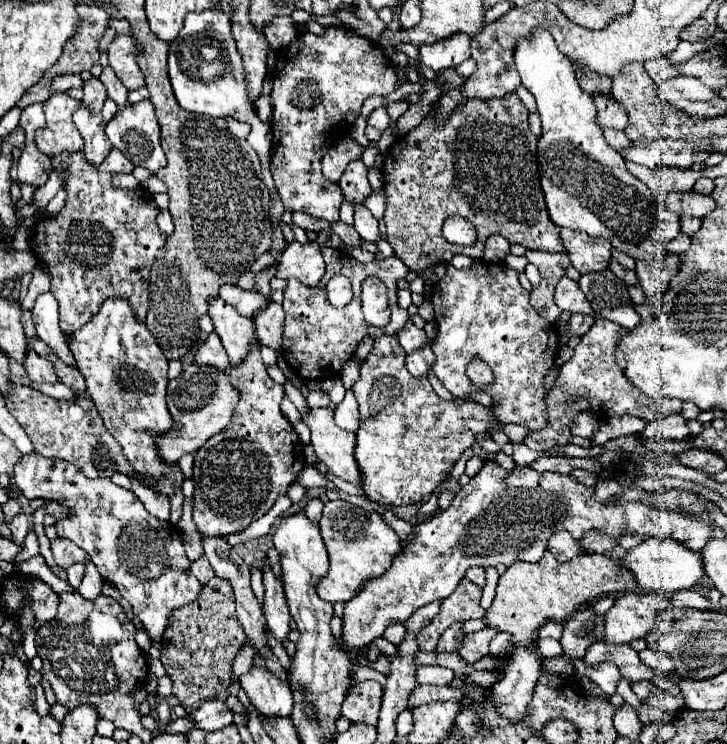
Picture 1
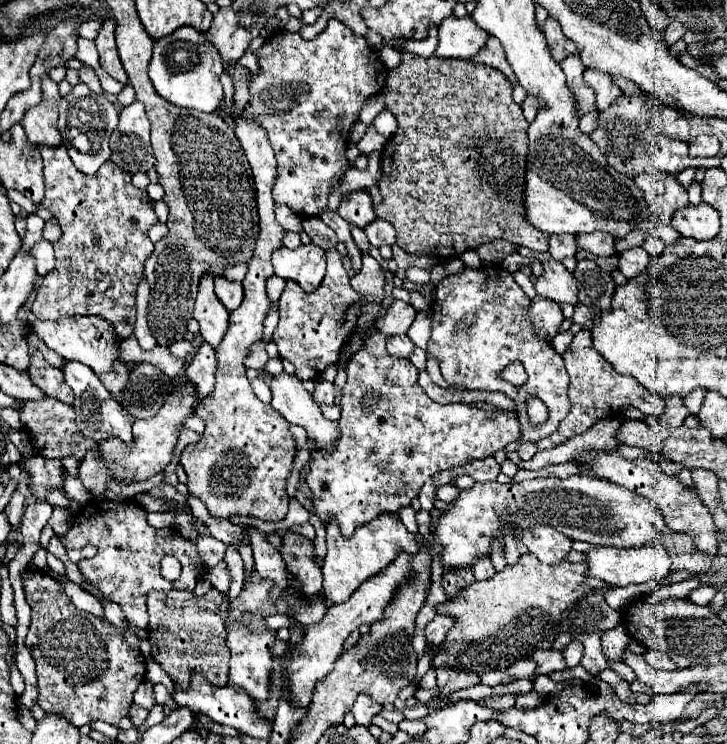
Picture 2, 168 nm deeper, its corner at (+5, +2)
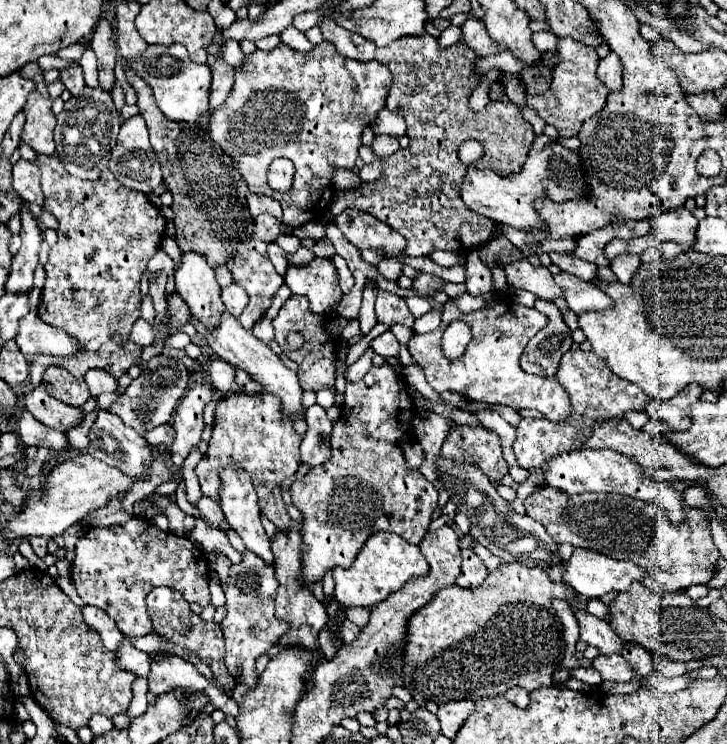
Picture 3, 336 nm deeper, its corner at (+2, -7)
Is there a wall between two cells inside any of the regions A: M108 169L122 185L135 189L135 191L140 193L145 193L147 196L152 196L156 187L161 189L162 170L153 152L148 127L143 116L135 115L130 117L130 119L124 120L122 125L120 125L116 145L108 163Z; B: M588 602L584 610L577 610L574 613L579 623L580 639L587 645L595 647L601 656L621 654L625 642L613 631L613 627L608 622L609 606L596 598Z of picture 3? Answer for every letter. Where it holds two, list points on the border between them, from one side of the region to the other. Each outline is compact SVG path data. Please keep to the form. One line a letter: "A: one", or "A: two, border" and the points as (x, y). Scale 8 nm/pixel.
A: one
B: two, border (584, 609), (587, 613), (607, 621)

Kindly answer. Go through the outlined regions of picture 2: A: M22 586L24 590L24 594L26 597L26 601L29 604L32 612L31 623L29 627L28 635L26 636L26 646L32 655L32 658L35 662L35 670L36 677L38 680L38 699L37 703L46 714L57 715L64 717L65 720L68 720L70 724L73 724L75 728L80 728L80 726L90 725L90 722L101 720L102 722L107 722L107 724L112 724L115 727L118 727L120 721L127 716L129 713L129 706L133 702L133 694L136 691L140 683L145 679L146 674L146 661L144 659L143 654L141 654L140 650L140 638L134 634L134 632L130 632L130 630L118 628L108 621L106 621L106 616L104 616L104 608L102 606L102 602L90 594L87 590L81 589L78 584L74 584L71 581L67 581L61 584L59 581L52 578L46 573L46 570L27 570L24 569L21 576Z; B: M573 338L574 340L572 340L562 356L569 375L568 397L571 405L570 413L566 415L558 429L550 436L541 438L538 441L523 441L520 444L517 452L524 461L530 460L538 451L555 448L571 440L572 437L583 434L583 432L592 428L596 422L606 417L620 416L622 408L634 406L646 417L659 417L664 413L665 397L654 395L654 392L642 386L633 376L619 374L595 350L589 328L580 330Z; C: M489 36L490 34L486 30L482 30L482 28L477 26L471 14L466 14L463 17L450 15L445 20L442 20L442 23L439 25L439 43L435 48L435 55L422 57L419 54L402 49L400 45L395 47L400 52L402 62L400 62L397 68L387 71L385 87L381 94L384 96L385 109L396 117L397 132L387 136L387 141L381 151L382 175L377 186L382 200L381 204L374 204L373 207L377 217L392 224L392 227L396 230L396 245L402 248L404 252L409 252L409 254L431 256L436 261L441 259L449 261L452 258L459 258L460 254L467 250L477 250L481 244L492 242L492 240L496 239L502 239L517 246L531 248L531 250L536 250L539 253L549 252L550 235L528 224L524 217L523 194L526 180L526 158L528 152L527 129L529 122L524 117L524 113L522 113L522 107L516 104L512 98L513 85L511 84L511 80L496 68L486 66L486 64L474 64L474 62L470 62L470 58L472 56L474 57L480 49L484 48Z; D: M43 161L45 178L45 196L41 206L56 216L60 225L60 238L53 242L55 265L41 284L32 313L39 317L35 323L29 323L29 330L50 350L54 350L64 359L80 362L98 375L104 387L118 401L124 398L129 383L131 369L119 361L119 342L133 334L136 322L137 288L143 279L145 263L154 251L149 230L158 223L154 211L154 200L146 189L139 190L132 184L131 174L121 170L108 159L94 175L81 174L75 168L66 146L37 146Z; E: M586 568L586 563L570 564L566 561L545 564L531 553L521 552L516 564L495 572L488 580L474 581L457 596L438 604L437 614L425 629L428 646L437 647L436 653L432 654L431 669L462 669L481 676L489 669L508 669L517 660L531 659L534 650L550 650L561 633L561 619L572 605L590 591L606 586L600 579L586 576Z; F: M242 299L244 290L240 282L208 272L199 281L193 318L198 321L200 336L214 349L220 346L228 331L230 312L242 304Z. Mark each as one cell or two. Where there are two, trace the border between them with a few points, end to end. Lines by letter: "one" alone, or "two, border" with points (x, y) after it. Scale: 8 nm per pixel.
A: two, border (62, 584), (65, 595), (79, 609), (92, 613), (105, 621)
B: one
C: two, border (435, 55), (440, 58), (469, 59)
D: two, border (39, 319), (61, 318), (78, 314), (99, 315), (111, 325), (119, 341)
E: two, border (437, 613), (448, 614), (454, 620), (438, 647)
F: two, border (215, 277), (214, 293), (219, 301), (230, 311)

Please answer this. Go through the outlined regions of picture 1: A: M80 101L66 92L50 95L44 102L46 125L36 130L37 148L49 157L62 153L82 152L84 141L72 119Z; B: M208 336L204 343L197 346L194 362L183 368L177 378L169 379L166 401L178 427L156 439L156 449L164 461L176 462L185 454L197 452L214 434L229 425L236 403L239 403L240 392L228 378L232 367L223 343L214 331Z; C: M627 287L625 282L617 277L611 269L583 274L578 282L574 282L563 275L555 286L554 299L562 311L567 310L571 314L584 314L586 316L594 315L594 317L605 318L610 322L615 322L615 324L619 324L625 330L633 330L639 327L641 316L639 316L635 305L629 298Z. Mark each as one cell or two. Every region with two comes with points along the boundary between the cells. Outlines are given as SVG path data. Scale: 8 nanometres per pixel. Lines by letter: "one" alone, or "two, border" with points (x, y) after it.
A: one
B: two, border (194, 362), (209, 364), (227, 371)
C: two, border (578, 282), (579, 289), (586, 297), (594, 314)

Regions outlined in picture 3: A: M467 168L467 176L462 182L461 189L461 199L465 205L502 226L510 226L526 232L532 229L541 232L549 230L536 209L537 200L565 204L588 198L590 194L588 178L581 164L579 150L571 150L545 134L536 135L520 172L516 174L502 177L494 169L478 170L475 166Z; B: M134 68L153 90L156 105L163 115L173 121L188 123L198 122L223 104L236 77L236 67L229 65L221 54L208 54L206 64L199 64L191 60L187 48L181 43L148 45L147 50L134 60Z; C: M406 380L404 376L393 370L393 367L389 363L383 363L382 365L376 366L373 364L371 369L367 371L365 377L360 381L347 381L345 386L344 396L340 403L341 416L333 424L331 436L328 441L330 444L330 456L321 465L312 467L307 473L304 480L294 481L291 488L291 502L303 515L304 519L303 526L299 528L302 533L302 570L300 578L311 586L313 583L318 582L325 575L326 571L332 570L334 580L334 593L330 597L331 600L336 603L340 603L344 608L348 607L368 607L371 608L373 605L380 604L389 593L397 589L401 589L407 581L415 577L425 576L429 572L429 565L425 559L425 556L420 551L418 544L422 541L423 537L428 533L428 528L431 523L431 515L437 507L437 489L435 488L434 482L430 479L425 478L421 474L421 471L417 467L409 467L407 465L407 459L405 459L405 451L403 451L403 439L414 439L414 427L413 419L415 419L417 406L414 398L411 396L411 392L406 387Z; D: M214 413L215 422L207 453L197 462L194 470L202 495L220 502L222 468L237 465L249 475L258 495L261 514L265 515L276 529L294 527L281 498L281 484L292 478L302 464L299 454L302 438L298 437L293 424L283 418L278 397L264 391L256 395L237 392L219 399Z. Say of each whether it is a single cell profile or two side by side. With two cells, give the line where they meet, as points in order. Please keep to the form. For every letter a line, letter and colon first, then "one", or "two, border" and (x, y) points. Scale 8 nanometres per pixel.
A: one
B: two, border (206, 63), (212, 76), (208, 94), (208, 113)
C: two, border (417, 544), (392, 531), (377, 531), (363, 544), (350, 565), (331, 569)
D: one

